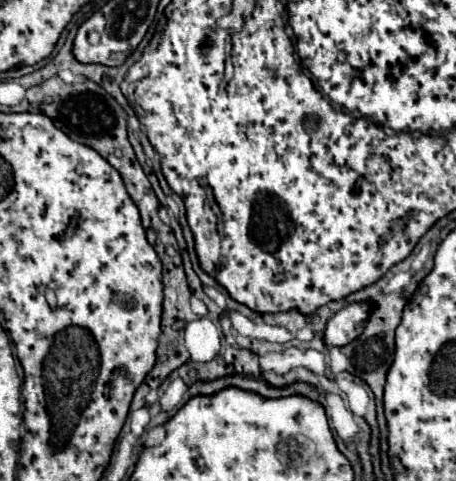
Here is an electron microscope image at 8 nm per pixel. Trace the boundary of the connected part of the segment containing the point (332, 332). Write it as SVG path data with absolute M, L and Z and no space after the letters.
M351 303L345 309L341 309L339 313L335 313L325 329L325 337L323 337L325 345L329 349L345 347L353 339L357 339L365 329L369 311L371 311L369 303Z

